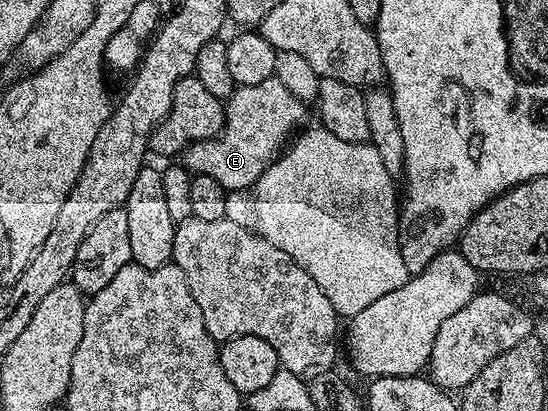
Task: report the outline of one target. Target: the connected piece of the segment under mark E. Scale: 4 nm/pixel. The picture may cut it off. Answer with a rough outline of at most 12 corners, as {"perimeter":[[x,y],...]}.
{"perimeter":[[274,76],[237,86],[190,174],[245,192],[277,161],[304,104]]}

